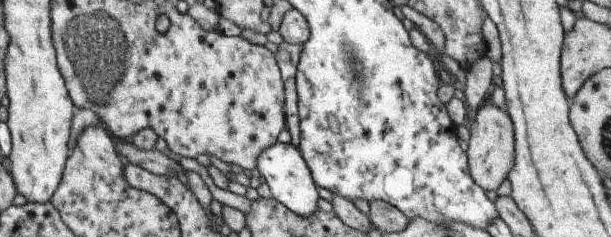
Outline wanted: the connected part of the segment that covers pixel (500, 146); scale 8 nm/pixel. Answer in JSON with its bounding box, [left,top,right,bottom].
[466,103,514,191]

